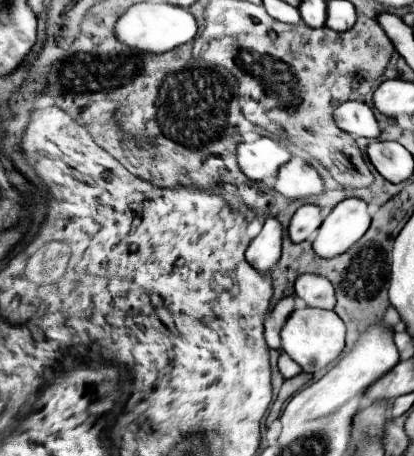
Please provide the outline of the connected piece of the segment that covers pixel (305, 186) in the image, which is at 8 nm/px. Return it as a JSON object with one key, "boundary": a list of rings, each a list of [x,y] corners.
{"boundary":[[[293,157],[283,167],[279,167],[273,189],[287,201],[299,201],[323,193],[323,181],[311,165],[299,157]]]}

